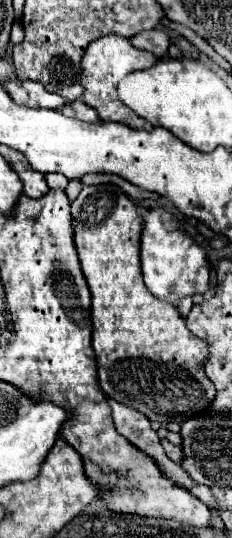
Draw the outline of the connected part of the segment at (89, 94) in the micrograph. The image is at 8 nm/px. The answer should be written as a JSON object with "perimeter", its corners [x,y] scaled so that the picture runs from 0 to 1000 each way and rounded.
{"perimeter":[[[448,67],[431,74],[405,74],[371,89],[362,108],[353,108],[353,145],[345,149],[362,160],[362,175],[353,175],[362,193],[397,197],[448,227],[517,227],[578,242],[655,242],[655,234],[621,219],[603,219],[595,212],[552,204],[543,193],[500,178],[500,156],[543,138],[586,134],[586,130],[629,130],[629,126],[664,123],[681,112],[690,112],[681,104],[655,104],[647,97],[621,97],[603,89],[578,89],[560,71],[534,71],[534,67]]]}

